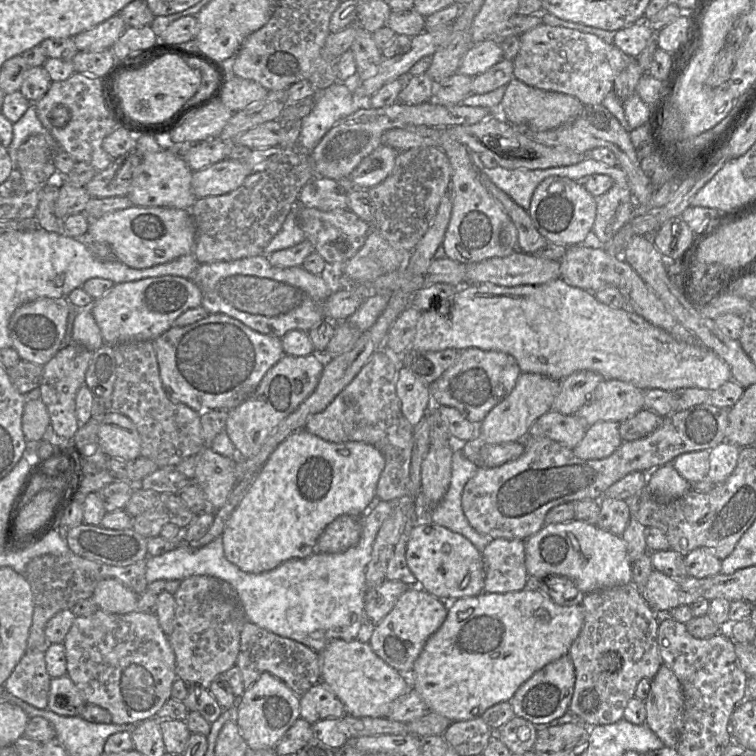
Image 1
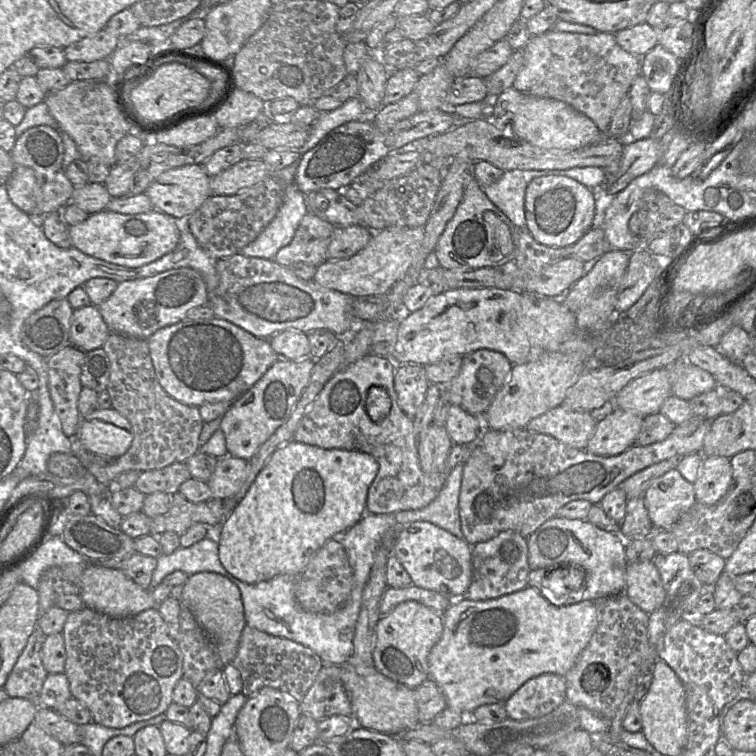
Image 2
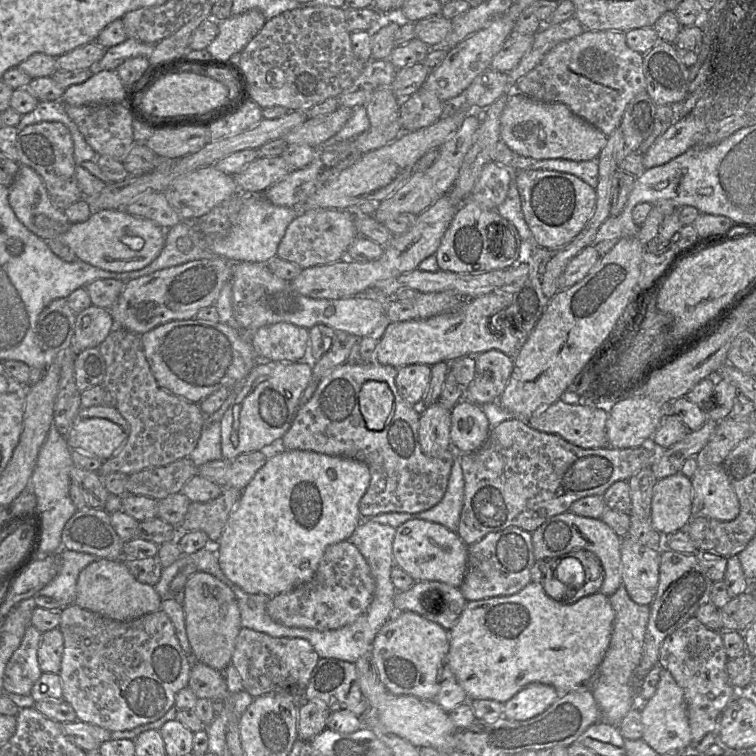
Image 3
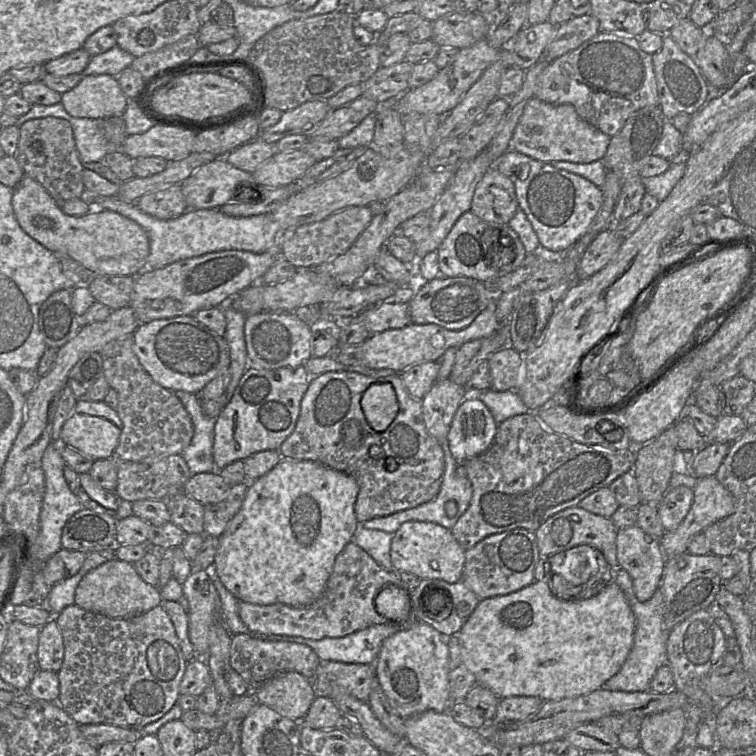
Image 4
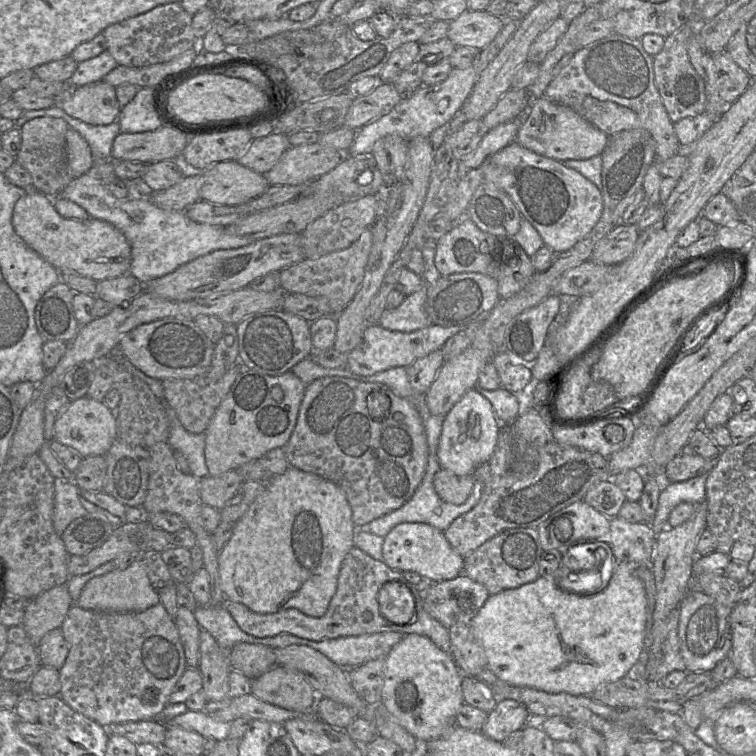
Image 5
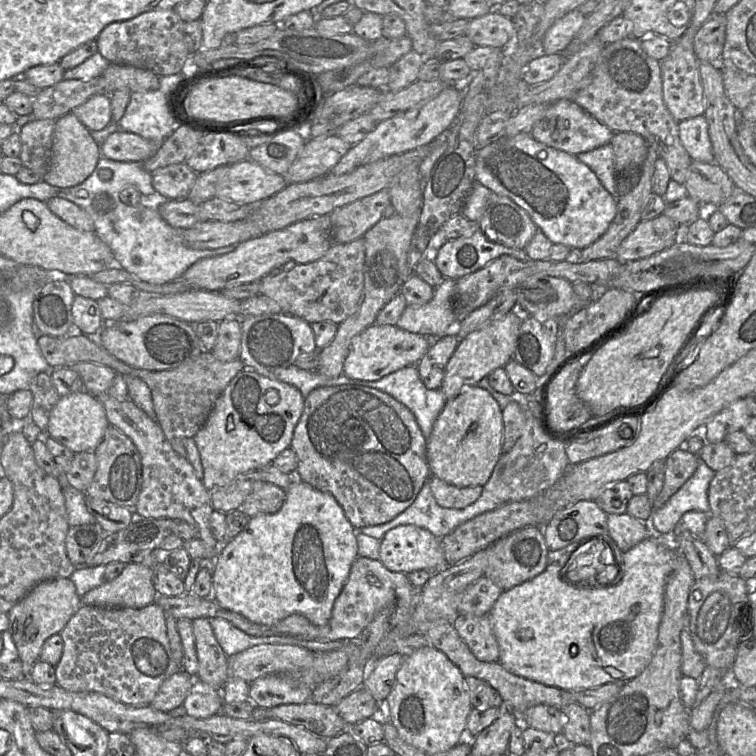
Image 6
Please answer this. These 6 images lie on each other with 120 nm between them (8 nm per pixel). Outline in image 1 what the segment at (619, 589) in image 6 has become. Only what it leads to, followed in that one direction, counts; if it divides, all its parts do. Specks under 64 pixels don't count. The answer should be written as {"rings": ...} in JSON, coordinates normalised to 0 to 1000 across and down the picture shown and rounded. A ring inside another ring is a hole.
{"rings":[[[700,779],[671,784],[638,783],[631,788],[595,795],[591,807],[589,821],[563,848],[548,877],[542,911],[552,914],[569,942],[598,955],[635,950],[646,937],[675,927],[706,890],[751,865],[772,823],[767,799],[741,802],[725,786]]]}

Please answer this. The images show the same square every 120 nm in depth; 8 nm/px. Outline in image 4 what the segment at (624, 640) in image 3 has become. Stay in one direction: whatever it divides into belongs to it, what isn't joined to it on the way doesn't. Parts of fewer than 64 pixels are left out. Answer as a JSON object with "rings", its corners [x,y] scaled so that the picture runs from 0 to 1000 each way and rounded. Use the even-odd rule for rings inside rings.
{"rings":[[[816,751],[812,755],[811,769],[824,782],[839,811],[839,849],[820,886],[804,898],[795,910],[825,915],[856,914],[860,911],[860,902],[869,885],[882,877],[881,851],[886,835],[882,835],[877,825],[877,786],[872,775],[858,794],[847,796],[839,784],[837,771],[832,759],[823,751]]]}

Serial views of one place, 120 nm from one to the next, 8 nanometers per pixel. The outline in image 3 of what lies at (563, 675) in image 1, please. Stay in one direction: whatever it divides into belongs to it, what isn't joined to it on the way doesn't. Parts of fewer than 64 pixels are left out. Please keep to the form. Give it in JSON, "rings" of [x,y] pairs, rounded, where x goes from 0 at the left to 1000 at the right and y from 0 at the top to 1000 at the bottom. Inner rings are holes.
{"rings":[[[704,903],[665,931],[665,948],[694,954],[718,943],[741,917],[729,906]]]}

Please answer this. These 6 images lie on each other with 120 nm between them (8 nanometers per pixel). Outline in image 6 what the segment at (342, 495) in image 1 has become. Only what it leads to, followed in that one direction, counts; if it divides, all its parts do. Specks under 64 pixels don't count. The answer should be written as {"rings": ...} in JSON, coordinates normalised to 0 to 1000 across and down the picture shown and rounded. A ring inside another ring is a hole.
{"rings":[[[390,635],[378,647],[378,659],[373,671],[360,680],[340,680],[333,683],[328,693],[310,712],[292,721],[279,747],[280,790],[296,806],[319,812],[329,821],[345,827],[361,827],[385,812],[397,812],[415,827],[430,827],[439,811],[443,792],[450,786],[460,765],[464,749],[474,737],[471,701],[455,680],[452,671],[435,652],[422,649],[411,642]]]}

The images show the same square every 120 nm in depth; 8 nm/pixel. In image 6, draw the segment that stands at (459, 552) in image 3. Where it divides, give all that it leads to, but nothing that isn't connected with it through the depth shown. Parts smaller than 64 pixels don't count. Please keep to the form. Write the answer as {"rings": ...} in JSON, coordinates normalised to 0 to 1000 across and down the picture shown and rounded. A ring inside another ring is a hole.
{"rings":[[[548,694],[516,700],[504,713],[501,742],[519,757],[578,757],[590,747],[582,713]]]}

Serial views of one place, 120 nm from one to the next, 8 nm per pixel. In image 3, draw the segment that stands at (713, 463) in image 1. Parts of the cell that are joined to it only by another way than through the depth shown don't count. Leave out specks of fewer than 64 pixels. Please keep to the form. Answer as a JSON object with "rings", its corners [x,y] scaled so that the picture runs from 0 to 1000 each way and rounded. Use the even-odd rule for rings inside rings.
{"rings":[[[955,615],[923,619],[914,640],[914,685],[967,689],[976,683],[978,663]]]}

